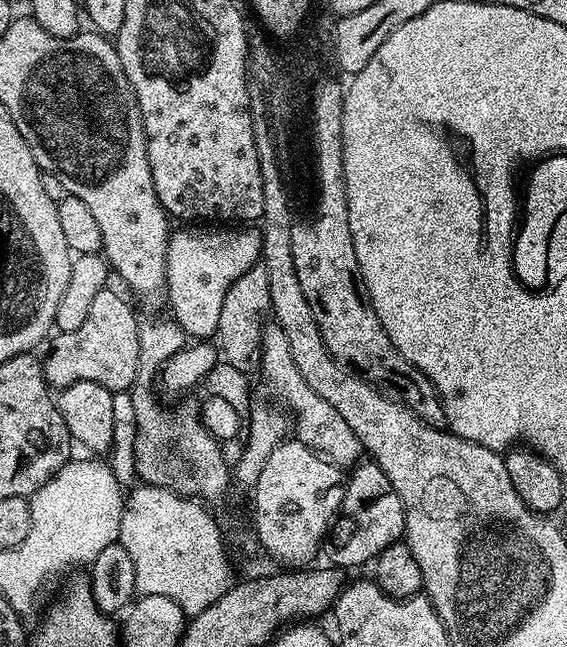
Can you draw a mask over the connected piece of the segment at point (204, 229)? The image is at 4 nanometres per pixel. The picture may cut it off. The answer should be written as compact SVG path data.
M180 226L177 232L175 229L169 235L164 283L168 292L168 308L172 311L169 312L171 319L184 331L185 337L200 342L215 337L227 291L244 271L258 264L261 250L262 238L252 226Z

